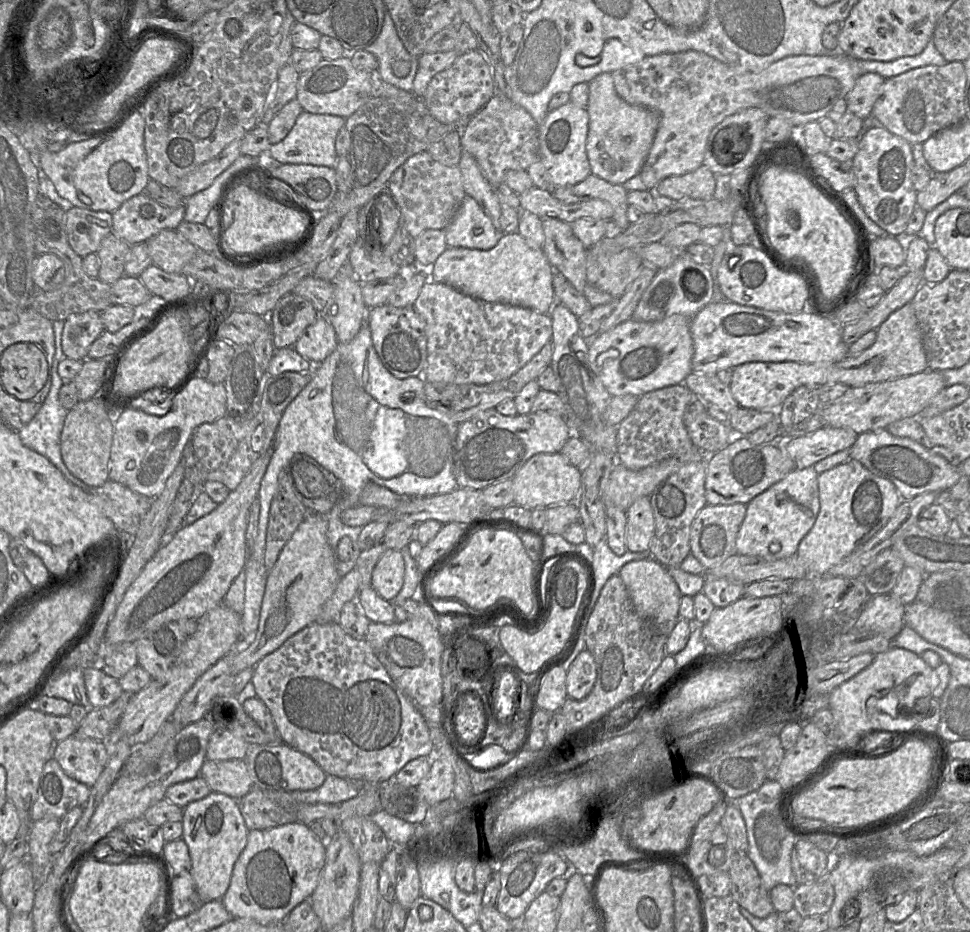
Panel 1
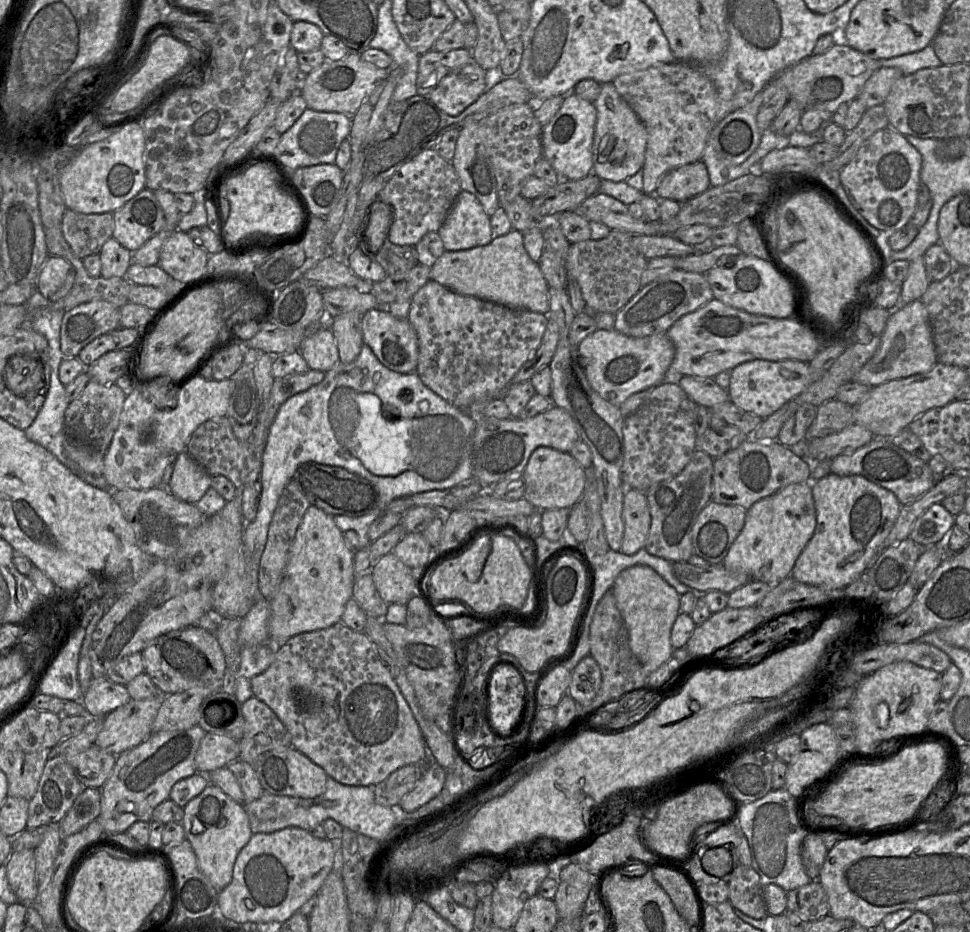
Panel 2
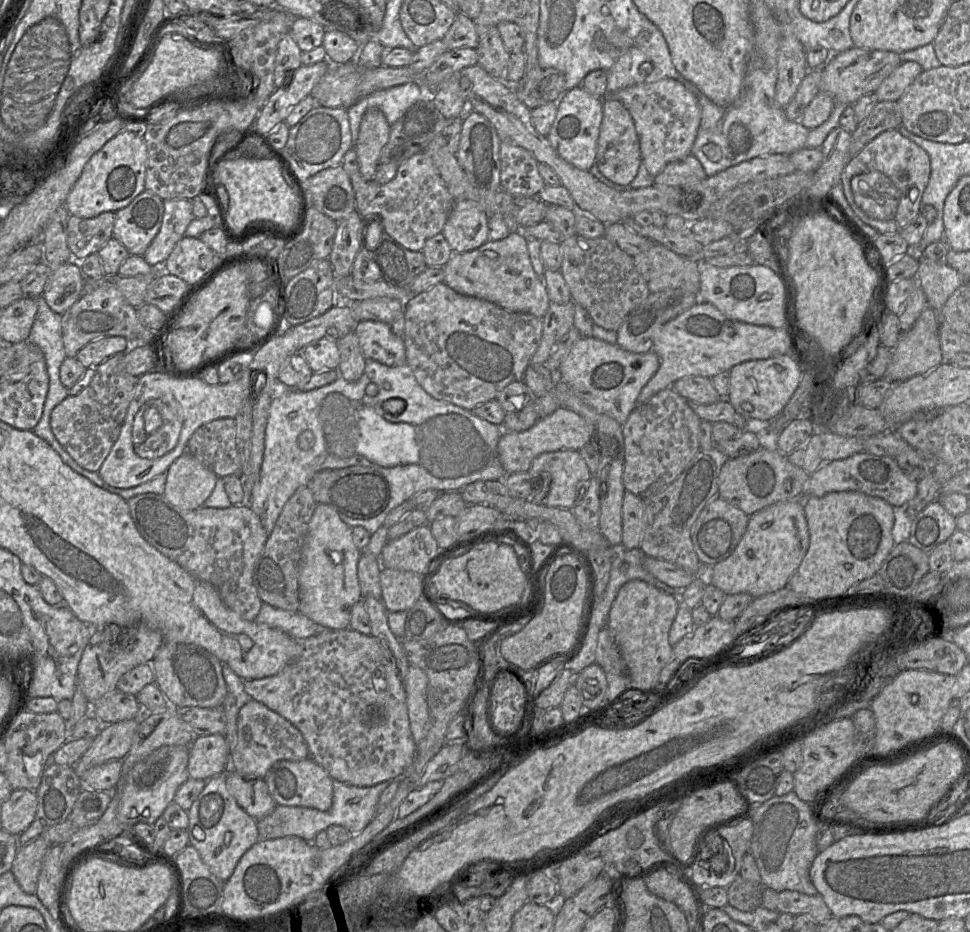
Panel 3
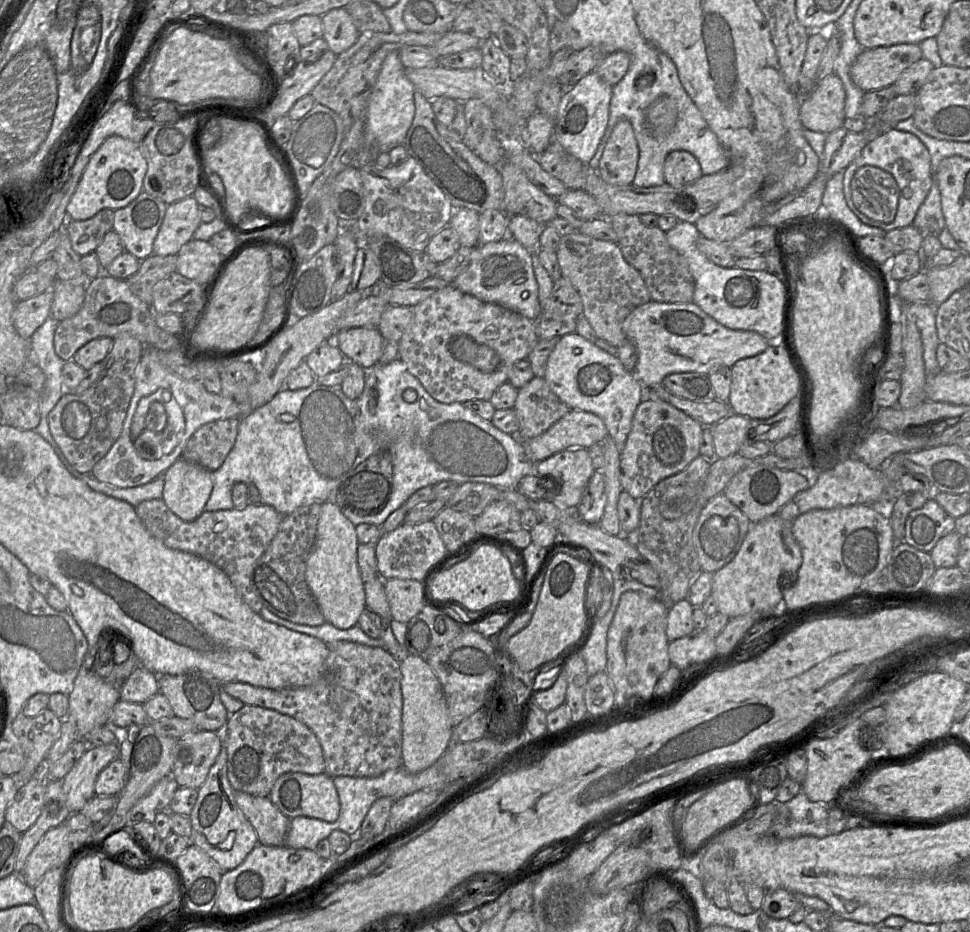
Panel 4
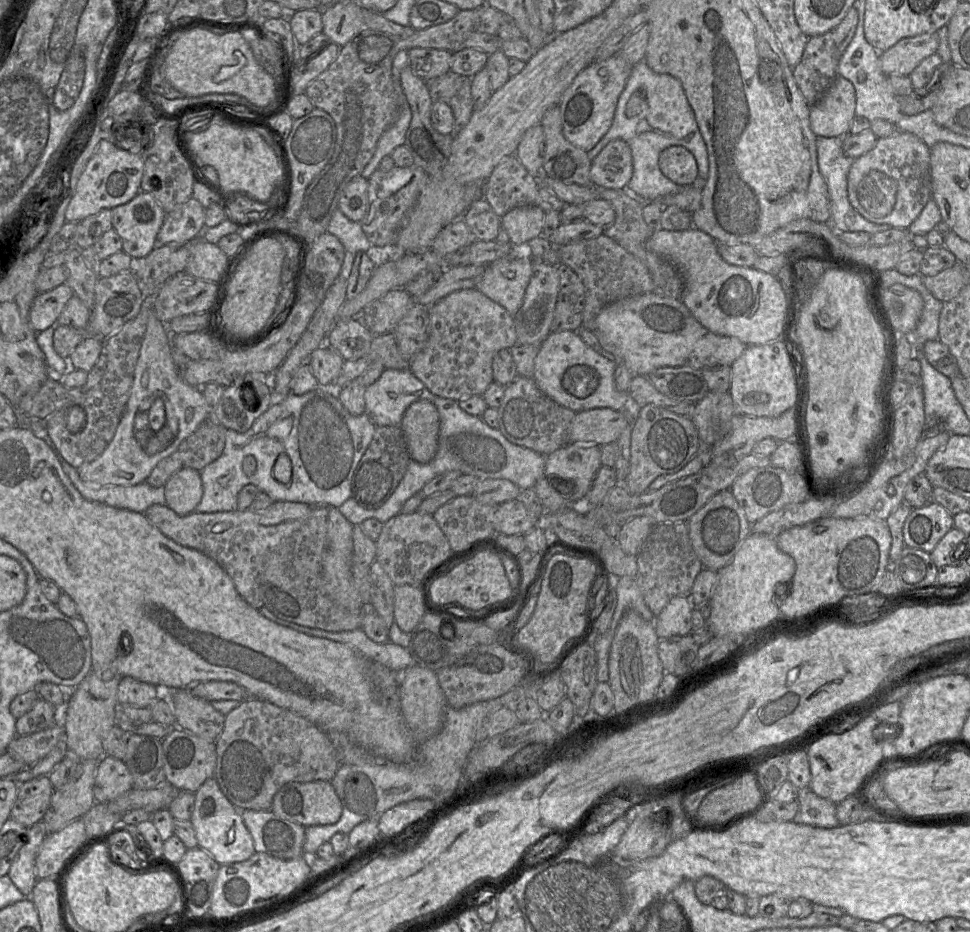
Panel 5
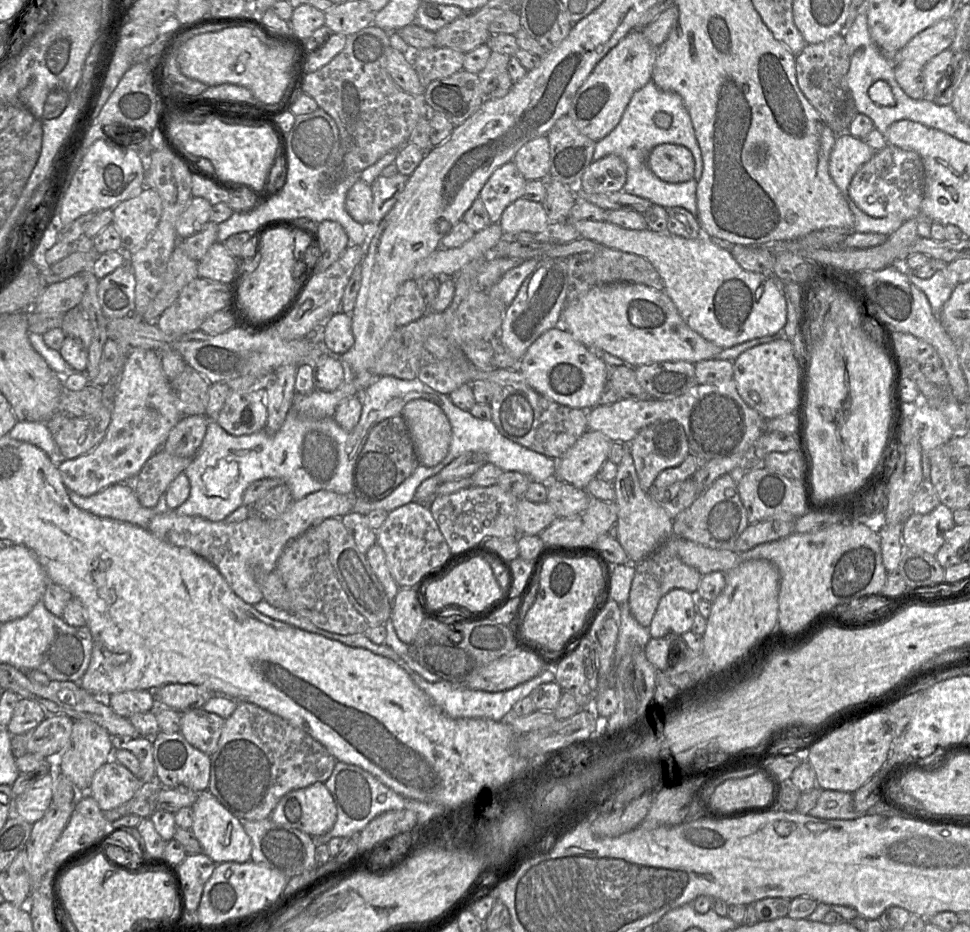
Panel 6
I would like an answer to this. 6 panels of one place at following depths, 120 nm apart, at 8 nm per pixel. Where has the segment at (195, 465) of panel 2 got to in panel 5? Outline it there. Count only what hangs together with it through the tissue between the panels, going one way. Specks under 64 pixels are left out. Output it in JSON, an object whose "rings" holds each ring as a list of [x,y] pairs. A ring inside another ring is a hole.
{"rings":[[[182,468],[166,482],[166,505],[180,516],[195,511],[203,496],[200,471]]]}

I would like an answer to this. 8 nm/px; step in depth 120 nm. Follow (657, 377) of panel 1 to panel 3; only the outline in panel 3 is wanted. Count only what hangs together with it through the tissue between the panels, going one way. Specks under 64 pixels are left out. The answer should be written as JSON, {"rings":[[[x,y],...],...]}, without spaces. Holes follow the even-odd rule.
{"rings":[[[593,336],[581,337],[561,362],[556,377],[565,381],[585,403],[623,426],[630,413],[637,407],[640,391],[659,366],[660,359],[652,350],[636,354]]]}

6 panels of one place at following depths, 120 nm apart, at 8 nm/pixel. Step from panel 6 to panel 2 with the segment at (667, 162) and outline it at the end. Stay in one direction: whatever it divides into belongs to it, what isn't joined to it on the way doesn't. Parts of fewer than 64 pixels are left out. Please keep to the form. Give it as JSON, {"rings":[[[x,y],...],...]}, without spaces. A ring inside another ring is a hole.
{"rings":[[[700,160],[673,169],[659,181],[654,196],[658,200],[674,200],[684,203],[705,192],[710,187],[705,164]]]}

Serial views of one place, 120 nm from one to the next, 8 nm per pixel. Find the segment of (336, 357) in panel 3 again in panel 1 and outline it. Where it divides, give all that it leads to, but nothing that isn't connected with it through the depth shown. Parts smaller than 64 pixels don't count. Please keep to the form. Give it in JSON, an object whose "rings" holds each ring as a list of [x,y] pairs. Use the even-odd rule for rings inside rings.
{"rings":[[[319,315],[318,319],[305,329],[293,347],[312,365],[317,365],[331,355],[337,346],[334,327],[324,315]]]}

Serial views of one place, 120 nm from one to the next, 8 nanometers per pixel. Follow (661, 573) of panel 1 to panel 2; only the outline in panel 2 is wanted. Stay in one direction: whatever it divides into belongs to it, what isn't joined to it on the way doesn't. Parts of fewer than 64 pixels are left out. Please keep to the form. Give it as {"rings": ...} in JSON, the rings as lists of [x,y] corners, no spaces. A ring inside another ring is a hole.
{"rings":[[[645,565],[624,569],[616,578],[612,593],[628,630],[630,648],[651,674],[673,657],[671,629],[680,614],[680,595],[656,571]]]}

